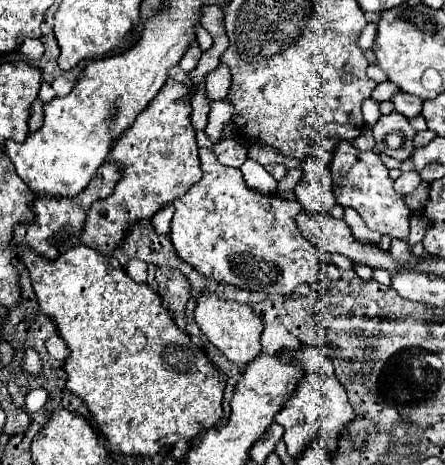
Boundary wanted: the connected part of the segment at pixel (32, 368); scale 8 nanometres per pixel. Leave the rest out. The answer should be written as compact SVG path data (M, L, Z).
M26 348L22 358L22 372L28 376L40 376L40 370L42 370L42 360L38 352L34 348Z

